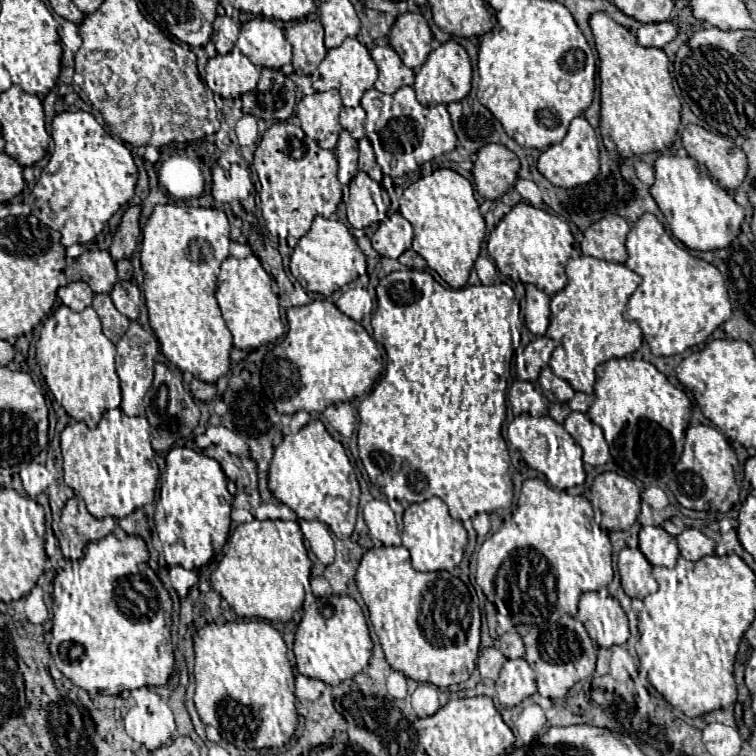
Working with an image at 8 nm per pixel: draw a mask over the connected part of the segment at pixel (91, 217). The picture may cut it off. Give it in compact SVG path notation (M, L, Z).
M62 112L52 120L54 154L30 194L32 214L62 234L62 244L84 244L134 196L138 168L124 142L106 136L90 112Z

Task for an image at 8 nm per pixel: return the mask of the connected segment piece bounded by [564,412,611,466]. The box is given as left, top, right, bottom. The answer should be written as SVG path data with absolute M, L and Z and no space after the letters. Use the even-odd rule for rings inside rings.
M570 412L566 422L564 422L564 428L582 446L586 464L604 466L611 459L610 449L606 440L604 440L602 428L596 426L586 414Z

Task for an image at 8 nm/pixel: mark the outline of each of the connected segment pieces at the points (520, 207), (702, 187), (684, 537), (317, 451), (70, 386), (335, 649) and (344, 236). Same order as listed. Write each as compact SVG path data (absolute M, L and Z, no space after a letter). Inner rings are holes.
M520 202L498 222L494 232L490 232L488 254L502 274L516 272L524 284L534 284L538 290L552 296L568 282L564 266L572 254L572 244L574 236L566 222L540 208Z
M660 154L654 162L654 172L656 172L656 182L650 186L650 194L656 200L658 208L662 210L672 234L684 242L692 250L718 250L720 246L728 246L732 238L740 232L740 224L744 220L744 208L734 202L734 198L720 188L718 184L712 182L710 176L702 174L698 162L690 156L666 156Z
M686 528L680 536L676 536L676 542L678 542L680 554L686 560L694 560L696 562L702 556L714 554L714 540L708 538L706 534L702 534L696 528Z
M318 418L310 420L300 432L284 436L280 446L276 446L268 470L268 488L272 490L274 498L292 508L298 518L320 520L328 524L340 540L352 534L360 486L344 446L328 434Z
M58 306L42 326L36 360L56 402L74 418L96 428L102 414L120 406L120 380L114 368L116 344L102 334L100 318L92 308L74 312Z
M332 594L328 598L316 598L314 604L304 608L302 620L294 638L296 668L302 676L318 678L330 686L354 678L368 666L372 656L372 638L368 634L362 608L350 596Z
M316 216L308 234L304 234L292 256L290 256L290 272L292 276L310 292L318 292L324 296L334 294L338 288L346 286L348 282L367 274L366 257L356 244L356 238L350 230L336 218L322 218Z

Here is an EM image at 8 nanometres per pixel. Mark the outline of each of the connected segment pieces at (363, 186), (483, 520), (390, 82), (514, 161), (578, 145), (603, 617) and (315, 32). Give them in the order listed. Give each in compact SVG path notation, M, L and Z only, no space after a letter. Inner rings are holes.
M359 172L351 181L346 209L347 220L354 228L366 228L382 222L387 217L389 205L390 198L381 184L364 172Z
M482 512L482 514L476 514L474 518L472 518L472 522L474 522L474 530L478 532L478 540L482 542L482 538L488 534L488 530L490 530L490 516L486 514L486 512Z
M376 46L372 52L372 60L380 70L380 76L374 84L378 92L384 94L394 94L402 86L412 86L414 82L414 70L404 66L400 56L392 46Z
M486 144L478 150L472 168L476 190L482 198L498 200L518 178L520 160L502 144Z
M576 116L570 122L570 128L568 128L564 140L542 150L542 154L538 158L540 174L546 176L552 184L562 186L562 188L574 188L574 186L590 182L598 174L598 168L600 168L600 164L598 164L598 140L596 140L592 126L588 124L588 120L584 116Z
M606 590L584 592L580 596L578 620L584 624L590 638L600 648L626 644L630 636L628 618L620 602L612 598Z
M298 20L286 28L286 38L292 44L292 66L298 76L312 74L326 56L324 28L320 20Z

